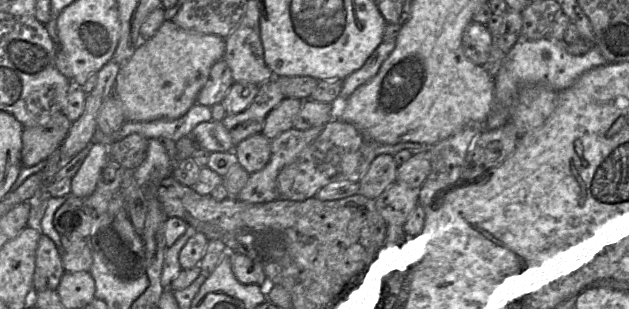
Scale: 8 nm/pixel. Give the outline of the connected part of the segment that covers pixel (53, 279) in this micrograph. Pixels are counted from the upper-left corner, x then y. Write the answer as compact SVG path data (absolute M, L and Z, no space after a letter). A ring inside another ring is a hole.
M41 234L35 255L33 293L56 290L64 272L61 256L55 243Z

